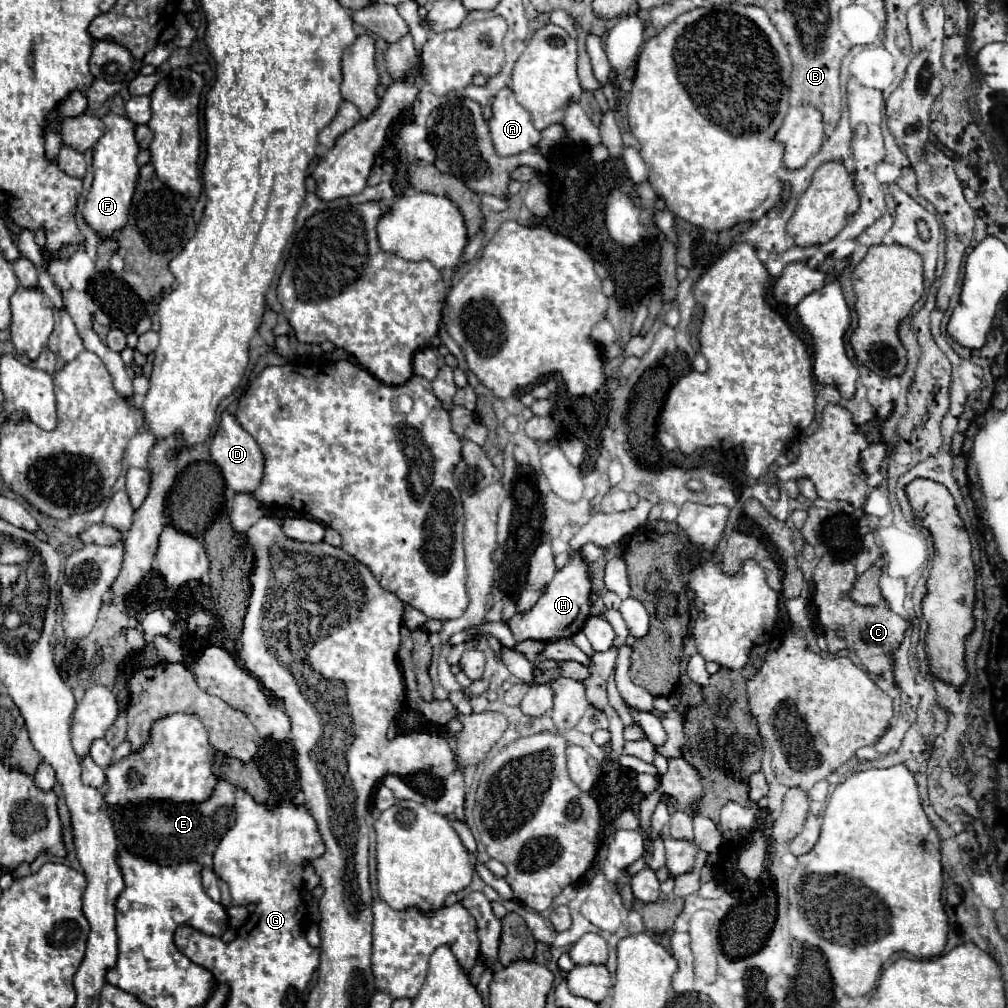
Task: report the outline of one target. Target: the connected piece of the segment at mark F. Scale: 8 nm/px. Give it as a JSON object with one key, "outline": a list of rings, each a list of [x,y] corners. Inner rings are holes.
{"outline":[[[107,114],[103,118],[105,134],[93,146],[93,186],[85,198],[83,218],[97,232],[101,240],[113,238],[129,220],[131,198],[135,192],[135,184],[139,180],[137,154],[139,146],[135,142],[135,124],[125,116]]]}

